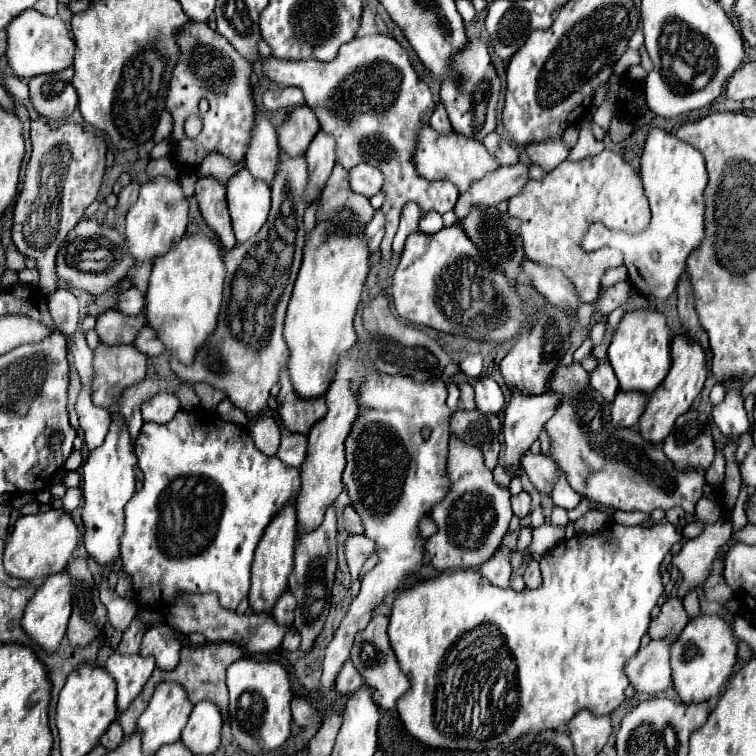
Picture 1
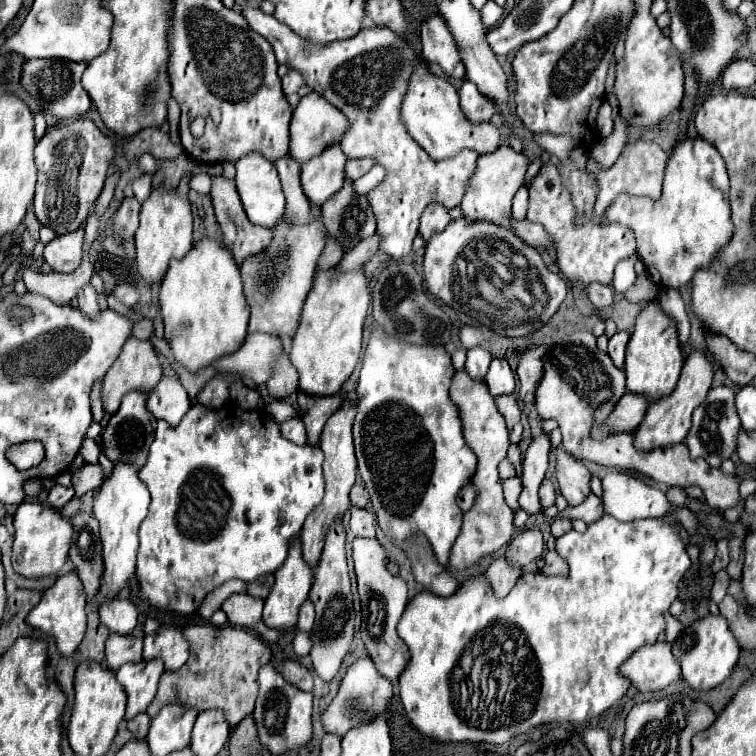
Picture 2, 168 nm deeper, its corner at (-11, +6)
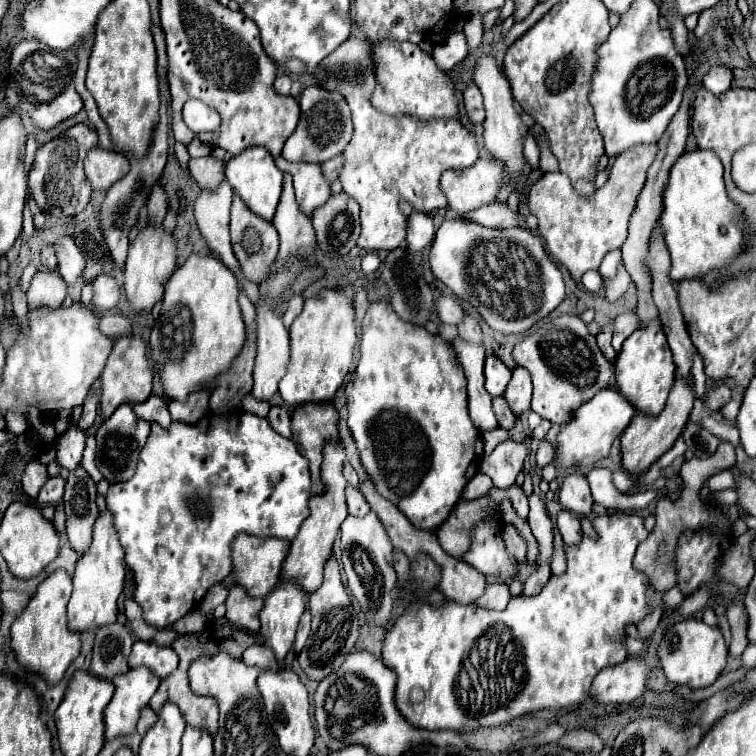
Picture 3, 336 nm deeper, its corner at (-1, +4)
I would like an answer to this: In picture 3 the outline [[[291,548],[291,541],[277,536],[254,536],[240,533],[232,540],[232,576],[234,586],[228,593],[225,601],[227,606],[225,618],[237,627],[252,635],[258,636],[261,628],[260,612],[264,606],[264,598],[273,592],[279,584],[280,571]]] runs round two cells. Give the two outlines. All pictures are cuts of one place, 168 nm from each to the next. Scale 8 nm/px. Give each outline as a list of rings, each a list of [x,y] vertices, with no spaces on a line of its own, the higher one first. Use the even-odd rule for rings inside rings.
[[[240,533],[232,540],[232,576],[234,582],[246,589],[246,593],[253,598],[265,598],[273,592],[279,584],[280,571],[291,548],[291,541],[277,536],[254,536],[253,534]]]
[[[234,584],[225,601],[227,606],[225,618],[237,627],[252,635],[258,636],[261,628],[260,612],[264,598],[253,598],[239,584]]]

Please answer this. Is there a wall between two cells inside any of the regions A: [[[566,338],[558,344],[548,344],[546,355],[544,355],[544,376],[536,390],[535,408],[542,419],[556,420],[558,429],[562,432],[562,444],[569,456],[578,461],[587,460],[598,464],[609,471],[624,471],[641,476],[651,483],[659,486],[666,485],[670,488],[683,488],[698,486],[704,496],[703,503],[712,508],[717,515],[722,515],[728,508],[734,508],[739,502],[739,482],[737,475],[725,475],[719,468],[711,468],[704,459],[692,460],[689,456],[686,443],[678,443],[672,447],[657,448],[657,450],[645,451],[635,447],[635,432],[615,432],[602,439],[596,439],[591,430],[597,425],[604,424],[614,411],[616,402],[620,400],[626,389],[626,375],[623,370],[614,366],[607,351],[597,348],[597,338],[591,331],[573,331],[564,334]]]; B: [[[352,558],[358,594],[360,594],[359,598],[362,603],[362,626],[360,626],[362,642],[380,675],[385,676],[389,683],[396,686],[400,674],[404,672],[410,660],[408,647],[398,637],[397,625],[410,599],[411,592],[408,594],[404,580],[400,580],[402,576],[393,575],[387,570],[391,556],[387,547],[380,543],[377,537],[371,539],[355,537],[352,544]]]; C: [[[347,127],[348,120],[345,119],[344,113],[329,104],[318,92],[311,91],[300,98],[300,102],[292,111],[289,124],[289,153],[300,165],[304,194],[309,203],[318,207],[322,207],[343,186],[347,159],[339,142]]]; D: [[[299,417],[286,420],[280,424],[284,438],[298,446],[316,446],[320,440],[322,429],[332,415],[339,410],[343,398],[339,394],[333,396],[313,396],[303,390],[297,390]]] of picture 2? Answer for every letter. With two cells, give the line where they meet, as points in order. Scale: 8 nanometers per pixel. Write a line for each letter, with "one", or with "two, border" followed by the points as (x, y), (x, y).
A: one
B: one
C: two, border (338, 143), (333, 142), (318, 155), (311, 157), (300, 165)
D: two, border (300, 416), (305, 429), (307, 444)

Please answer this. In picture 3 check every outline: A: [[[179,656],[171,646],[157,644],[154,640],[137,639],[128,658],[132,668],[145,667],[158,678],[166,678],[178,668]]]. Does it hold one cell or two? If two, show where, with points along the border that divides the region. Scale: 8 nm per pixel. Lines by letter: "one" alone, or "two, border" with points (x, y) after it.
A: one

